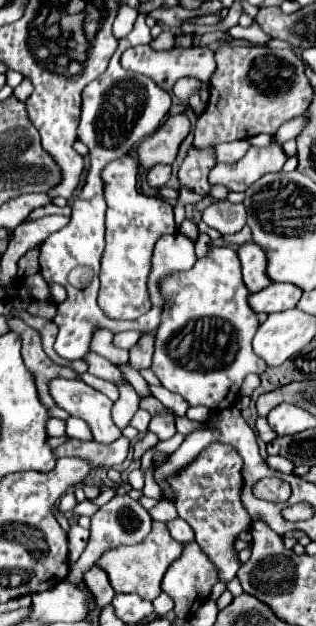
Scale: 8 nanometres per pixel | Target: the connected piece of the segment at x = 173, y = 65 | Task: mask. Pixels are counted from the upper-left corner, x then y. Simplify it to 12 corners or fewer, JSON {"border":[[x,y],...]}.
{"border":[[208,47],[122,53],[124,69],[172,91],[180,77],[210,81],[216,63]]}

